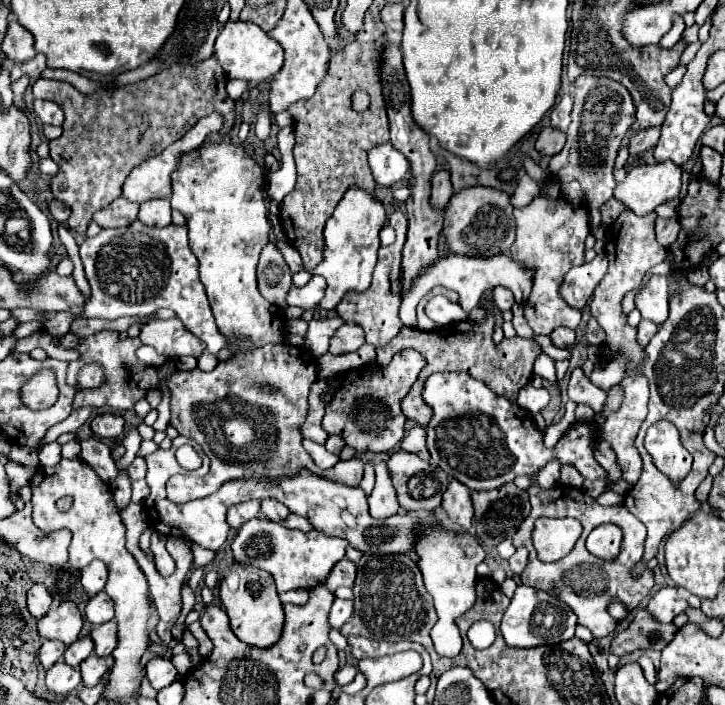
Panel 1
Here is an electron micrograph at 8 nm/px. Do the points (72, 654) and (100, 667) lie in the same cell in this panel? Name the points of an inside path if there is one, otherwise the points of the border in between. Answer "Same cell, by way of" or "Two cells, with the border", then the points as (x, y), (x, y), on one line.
Two cells, with the border (80, 669), (80, 665), (92, 653), (94, 653)

